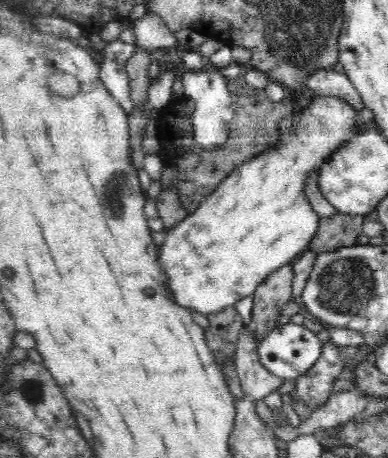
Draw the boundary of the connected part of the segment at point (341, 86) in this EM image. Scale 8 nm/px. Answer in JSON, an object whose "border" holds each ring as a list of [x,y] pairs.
{"border":[[[333,68],[316,70],[314,74],[308,75],[302,80],[302,85],[317,94],[339,95],[339,98],[343,98],[344,102],[351,103],[351,106],[354,106],[358,111],[365,108],[360,93],[357,92],[348,75],[336,72]]]}

